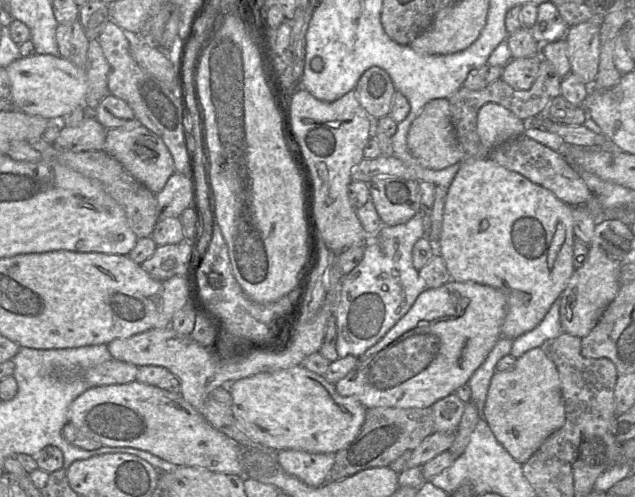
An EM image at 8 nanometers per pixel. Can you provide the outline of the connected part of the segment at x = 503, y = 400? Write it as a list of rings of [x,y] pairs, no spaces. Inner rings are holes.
[[[541,347],[533,348],[517,358],[511,370],[494,373],[482,417],[497,441],[522,465],[552,433],[564,425],[565,406],[559,373]]]

